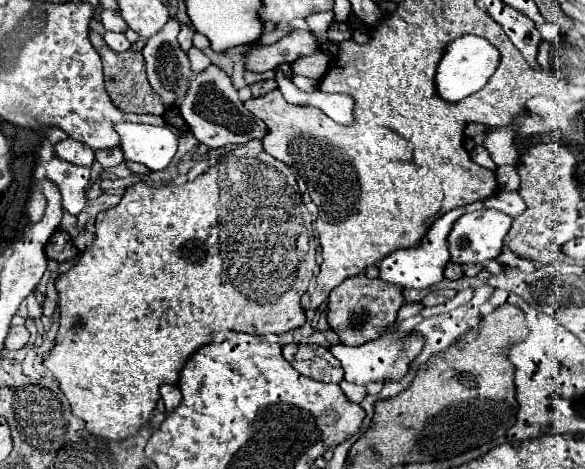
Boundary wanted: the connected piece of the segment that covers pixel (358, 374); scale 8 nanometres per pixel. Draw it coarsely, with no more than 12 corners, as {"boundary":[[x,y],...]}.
{"boundary":[[388,329],[388,345],[332,345],[348,383],[400,381],[424,347]]}

